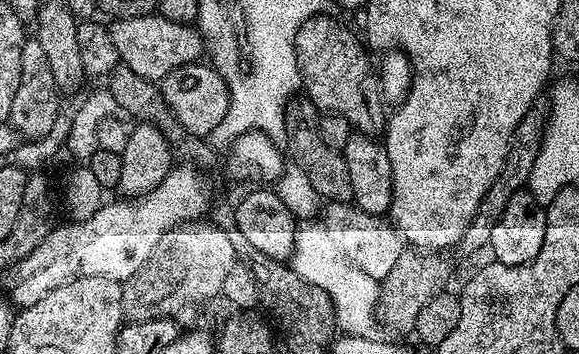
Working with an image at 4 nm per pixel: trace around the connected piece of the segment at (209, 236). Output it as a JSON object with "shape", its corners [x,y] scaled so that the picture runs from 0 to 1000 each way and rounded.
{"shape":[[[332,624],[302,641],[278,681],[271,681],[271,703],[223,785],[211,791],[212,825],[209,828],[209,873],[219,912],[242,912],[266,901],[314,904],[314,890],[330,890],[342,856],[377,836],[389,805],[389,780],[399,751],[409,737],[406,706],[396,681],[390,655],[375,638],[359,636],[351,624]]]}

